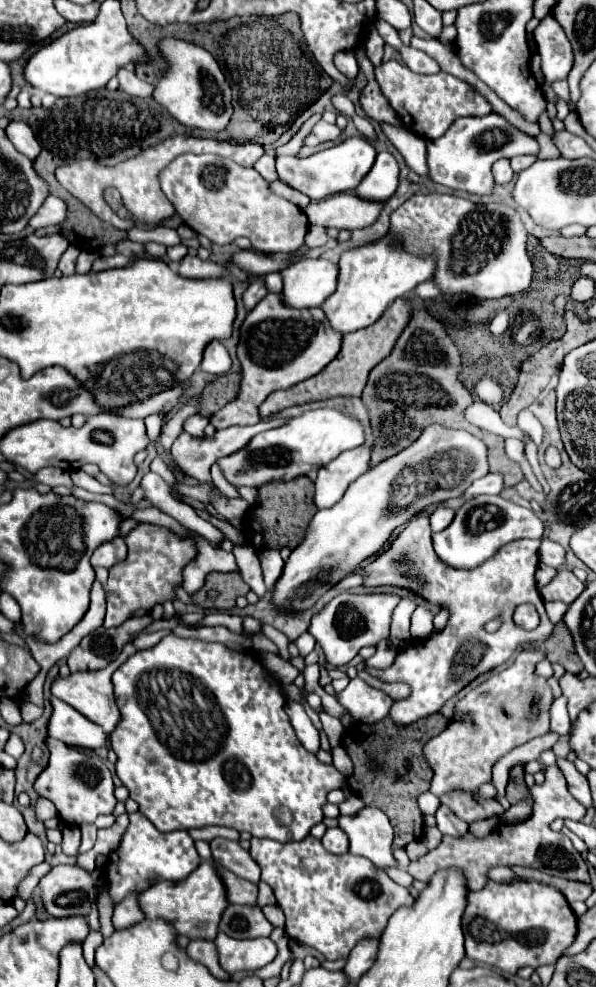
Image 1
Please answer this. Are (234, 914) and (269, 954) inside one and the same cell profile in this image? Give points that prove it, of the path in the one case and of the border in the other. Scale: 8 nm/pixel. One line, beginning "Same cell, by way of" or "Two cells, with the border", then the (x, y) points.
Two cells, with the border (218, 931), (222, 931), (223, 933), (229, 935), (229, 937), (234, 938), (258, 936), (270, 937)

